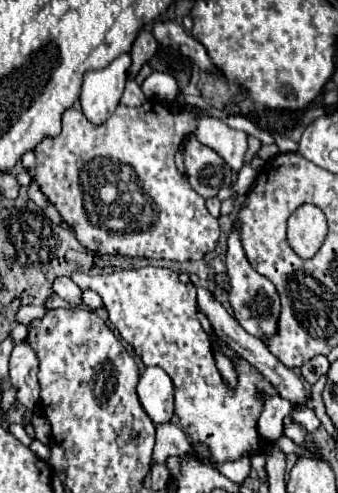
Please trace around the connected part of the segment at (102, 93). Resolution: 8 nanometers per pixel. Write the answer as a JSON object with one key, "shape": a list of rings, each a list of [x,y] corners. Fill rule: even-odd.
{"shape":[[[121,54],[107,68],[85,74],[79,100],[81,110],[89,122],[103,124],[113,114],[123,94],[129,66],[129,54]]]}

